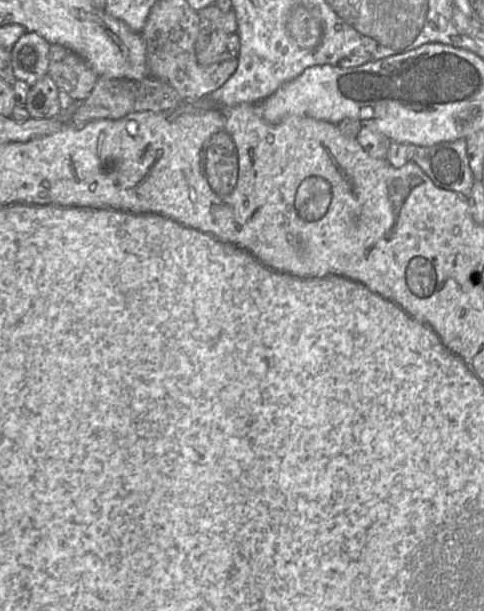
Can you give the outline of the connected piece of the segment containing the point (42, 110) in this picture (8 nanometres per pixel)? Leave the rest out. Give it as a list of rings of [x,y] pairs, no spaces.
[[[49,74],[31,86],[25,103],[30,117],[34,119],[56,117],[61,111],[58,92],[59,89]]]

